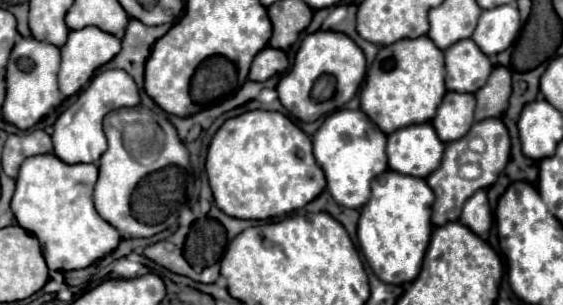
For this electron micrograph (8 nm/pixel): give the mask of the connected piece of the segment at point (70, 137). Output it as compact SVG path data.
M105 69L101 73L97 73L93 77L93 81L89 83L89 87L85 91L79 93L77 101L71 103L55 121L53 125L53 147L55 147L55 155L67 163L67 165L75 165L75 163L97 163L99 157L105 153L107 147L107 139L101 127L103 117L113 111L113 109L121 109L121 107L135 107L139 103L139 93L137 93L137 85L133 81L133 77L123 71L123 69Z

